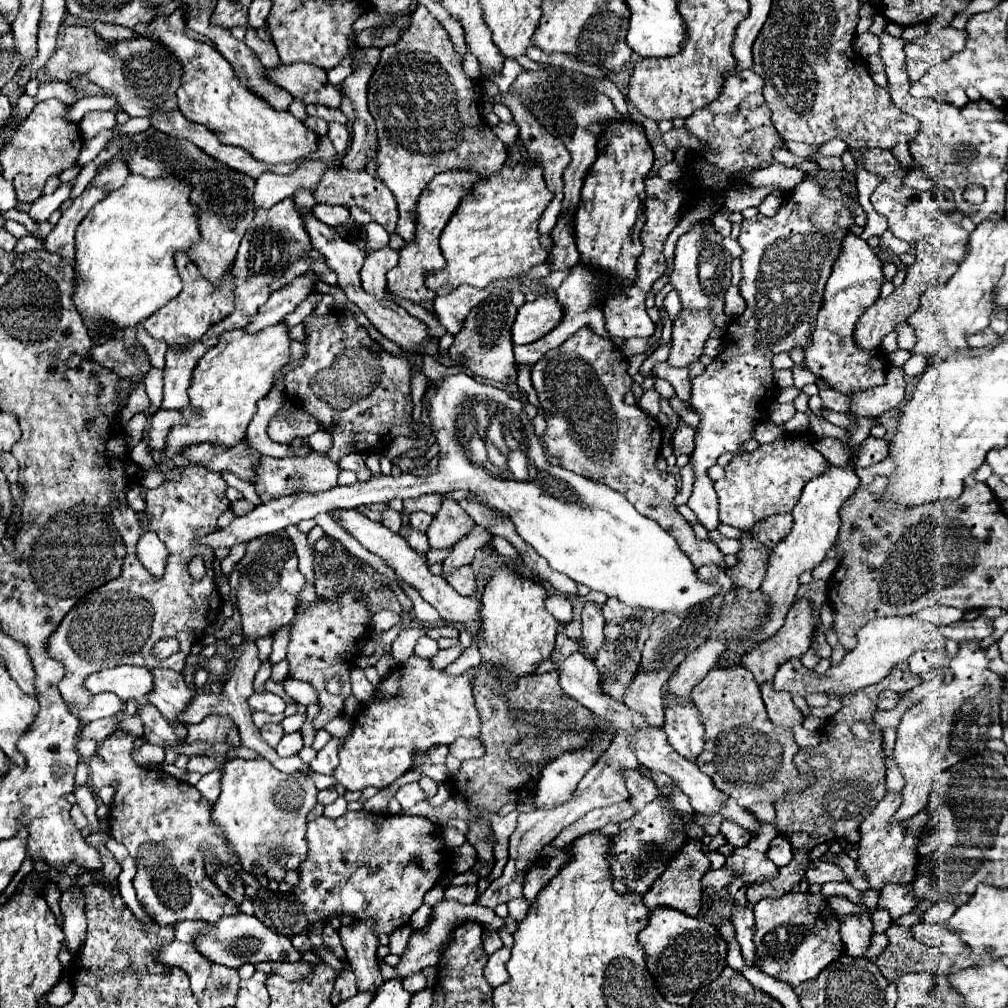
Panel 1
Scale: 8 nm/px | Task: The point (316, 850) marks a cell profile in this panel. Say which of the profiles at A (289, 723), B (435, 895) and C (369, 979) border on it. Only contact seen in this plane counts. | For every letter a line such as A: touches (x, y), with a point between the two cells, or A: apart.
A: apart
B: touches (428, 890)
C: touches (372, 925)

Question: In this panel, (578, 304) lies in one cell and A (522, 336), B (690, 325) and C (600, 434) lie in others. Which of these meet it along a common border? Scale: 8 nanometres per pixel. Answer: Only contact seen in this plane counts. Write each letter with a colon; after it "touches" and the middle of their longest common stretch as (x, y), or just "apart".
A: touches (553, 328)
B: apart
C: touches (570, 337)

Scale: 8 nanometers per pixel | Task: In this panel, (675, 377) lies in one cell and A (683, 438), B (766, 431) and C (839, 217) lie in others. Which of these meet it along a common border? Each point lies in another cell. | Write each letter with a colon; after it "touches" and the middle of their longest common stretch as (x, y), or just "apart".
A: apart
B: apart
C: touches (691, 385)

